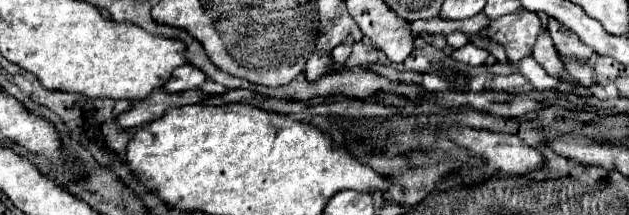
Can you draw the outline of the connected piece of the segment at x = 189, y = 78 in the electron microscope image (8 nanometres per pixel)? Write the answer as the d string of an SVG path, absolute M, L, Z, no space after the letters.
M183 65L179 69L175 69L175 73L171 75L171 81L167 81L165 91L169 93L179 93L179 91L199 91L205 83L205 75L201 69L197 69L195 65Z

